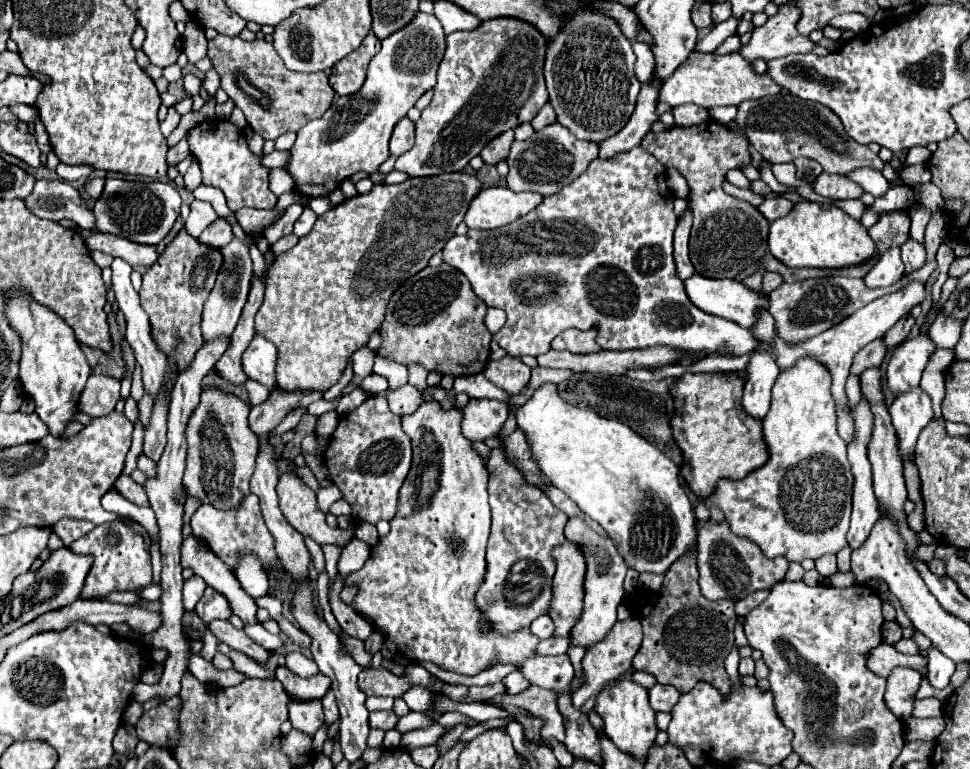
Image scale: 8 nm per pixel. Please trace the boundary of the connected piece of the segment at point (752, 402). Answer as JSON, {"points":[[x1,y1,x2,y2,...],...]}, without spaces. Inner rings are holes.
{"points":[[749,356,745,372,749,374,749,382,745,384,743,408,747,414,763,418,769,412,771,388,779,374,779,368,773,364,773,360,769,360,769,356]]}

